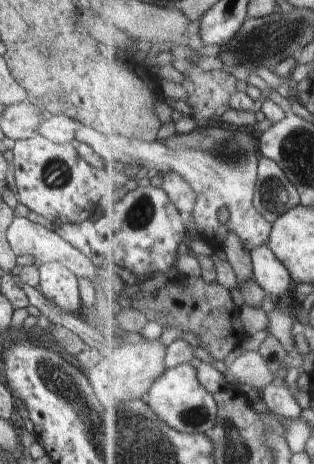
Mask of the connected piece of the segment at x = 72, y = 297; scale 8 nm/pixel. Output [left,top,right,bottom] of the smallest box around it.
[38,260,83,316]

